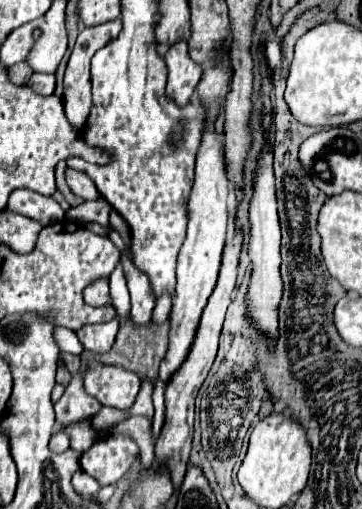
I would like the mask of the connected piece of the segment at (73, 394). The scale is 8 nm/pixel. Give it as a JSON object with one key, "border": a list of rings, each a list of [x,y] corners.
{"border":[[[73,379],[61,399],[55,403],[55,417],[61,425],[81,421],[89,415],[95,415],[101,409],[101,403],[83,391],[83,381]]]}

